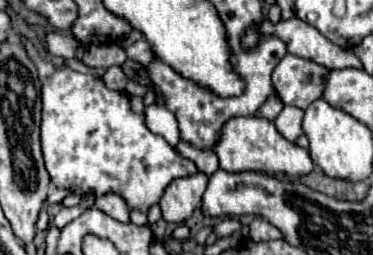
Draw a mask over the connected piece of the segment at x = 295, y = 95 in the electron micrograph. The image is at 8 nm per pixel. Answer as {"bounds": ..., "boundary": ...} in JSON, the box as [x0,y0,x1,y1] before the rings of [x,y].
{"bounds":[272,53,330,109],"boundary":[[[286,53],[272,73],[274,87],[284,105],[306,109],[312,101],[320,99],[330,69],[324,65]]]}

